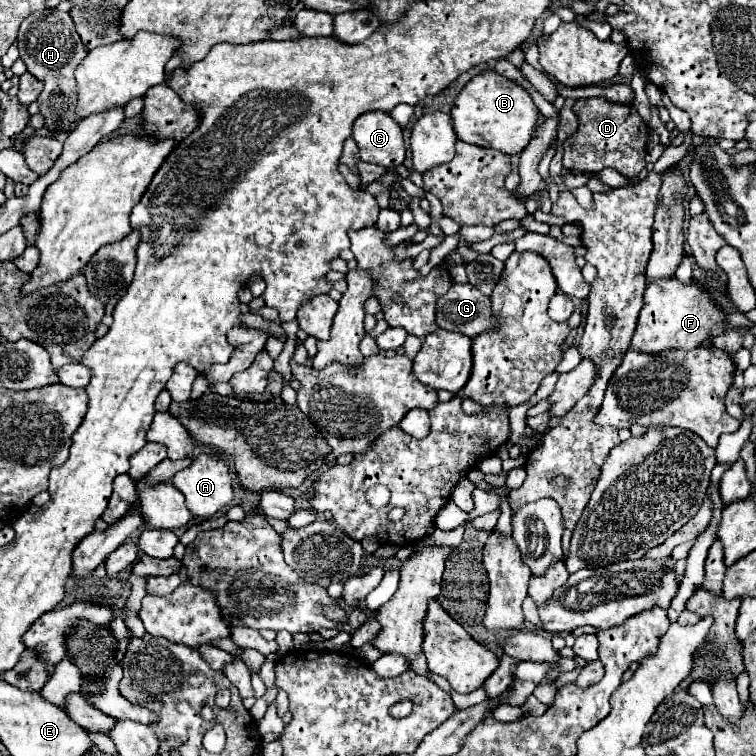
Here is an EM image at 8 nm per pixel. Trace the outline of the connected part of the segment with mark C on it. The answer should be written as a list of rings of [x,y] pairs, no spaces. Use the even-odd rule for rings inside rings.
[[[366,112],[354,122],[352,138],[358,144],[360,160],[396,170],[404,162],[402,128],[386,112]]]

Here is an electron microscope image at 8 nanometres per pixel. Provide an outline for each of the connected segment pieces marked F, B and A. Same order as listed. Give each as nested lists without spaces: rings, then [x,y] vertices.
[[[670,276],[666,280],[652,280],[646,284],[644,308],[640,312],[638,326],[632,336],[632,348],[650,354],[670,348],[692,350],[698,348],[702,342],[712,340],[714,336],[720,336],[730,330],[732,326],[726,324],[726,318],[728,314],[724,314],[720,306],[714,304],[710,292],[700,284],[682,284],[676,276]]]
[[[486,70],[474,76],[456,96],[456,102],[450,110],[450,118],[458,140],[480,148],[494,148],[510,156],[520,154],[528,146],[534,134],[538,108],[532,102],[530,94],[516,82],[500,76],[494,70]]]
[[[200,454],[198,458],[194,458],[194,462],[188,468],[180,470],[172,478],[172,484],[184,494],[188,510],[198,518],[216,516],[220,510],[230,506],[230,502],[234,498],[234,494],[232,494],[232,478],[230,478],[228,466],[218,456],[212,456],[212,454]]]

